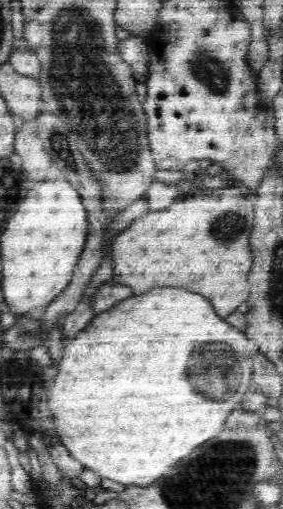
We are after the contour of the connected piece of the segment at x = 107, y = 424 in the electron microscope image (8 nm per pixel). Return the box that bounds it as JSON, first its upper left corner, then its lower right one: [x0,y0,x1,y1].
[49,288,259,486]

